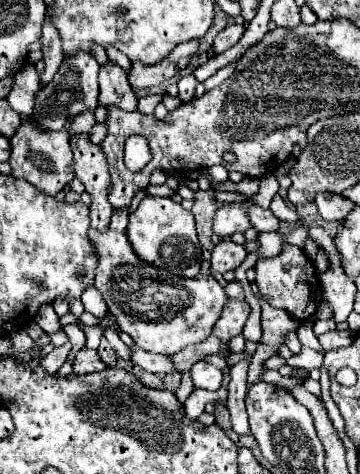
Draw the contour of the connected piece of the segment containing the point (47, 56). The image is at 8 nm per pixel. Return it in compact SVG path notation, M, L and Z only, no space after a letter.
M46 18L46 22L44 22L44 28L42 28L42 38L40 38L40 42L42 42L44 64L46 64L46 68L44 68L44 72L42 72L42 76L40 76L40 78L44 80L44 84L48 84L48 82L54 78L56 70L60 68L60 62L64 60L62 46L60 46L60 36L58 36L56 28L52 26L50 18Z

